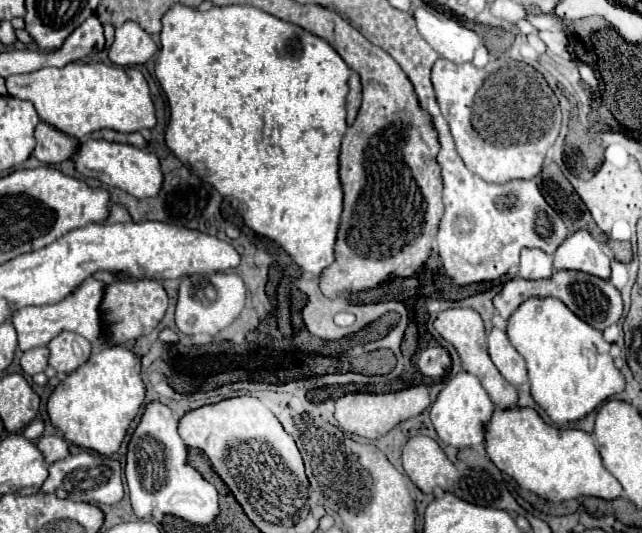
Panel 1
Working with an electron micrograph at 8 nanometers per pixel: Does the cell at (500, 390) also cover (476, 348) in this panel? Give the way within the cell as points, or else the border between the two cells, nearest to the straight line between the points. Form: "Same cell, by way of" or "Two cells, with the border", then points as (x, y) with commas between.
Same cell, by way of (491, 369)

